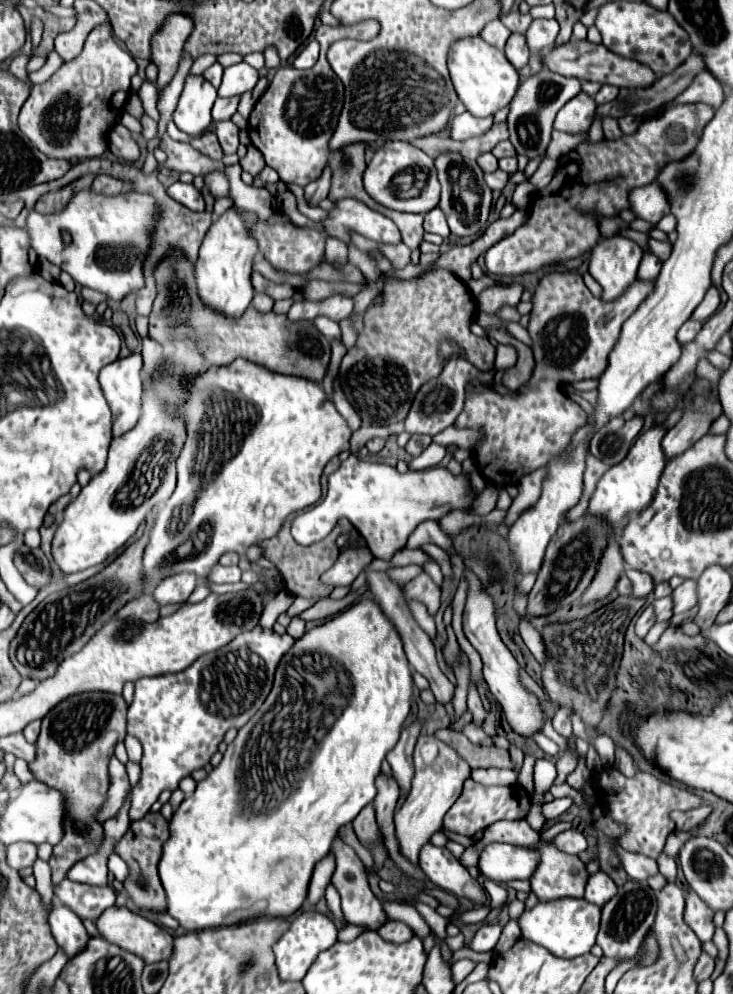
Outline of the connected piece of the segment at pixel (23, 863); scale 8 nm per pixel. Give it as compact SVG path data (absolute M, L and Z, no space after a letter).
M26 842L6 846L6 862L10 868L22 870L22 868L32 866L34 860L36 860L36 846L26 844Z

